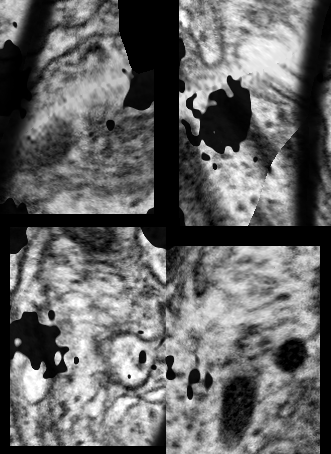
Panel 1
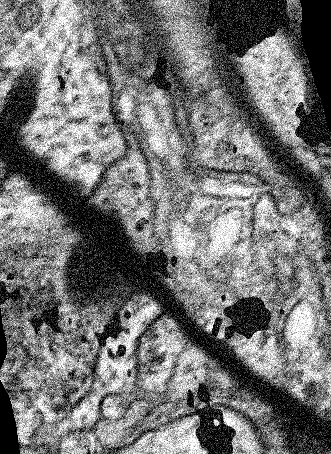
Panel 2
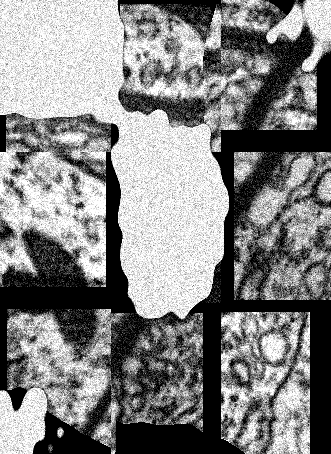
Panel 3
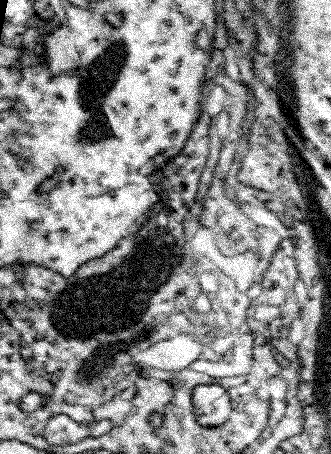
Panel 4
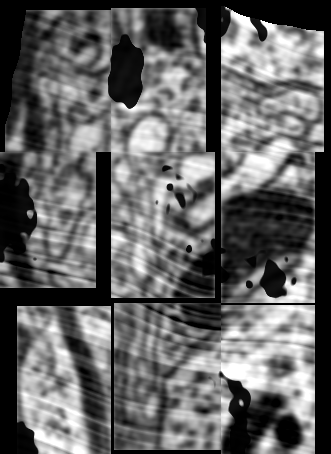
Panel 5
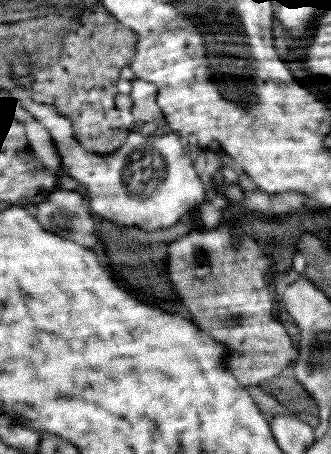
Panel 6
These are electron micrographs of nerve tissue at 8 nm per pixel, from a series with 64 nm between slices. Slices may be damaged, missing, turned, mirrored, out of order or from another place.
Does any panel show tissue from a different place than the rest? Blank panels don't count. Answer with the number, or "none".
6

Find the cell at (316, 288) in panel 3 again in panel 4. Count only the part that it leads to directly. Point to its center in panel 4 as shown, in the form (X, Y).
(60, 429)

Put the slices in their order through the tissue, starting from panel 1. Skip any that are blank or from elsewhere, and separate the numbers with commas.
1, 2, 5, 4, 3

